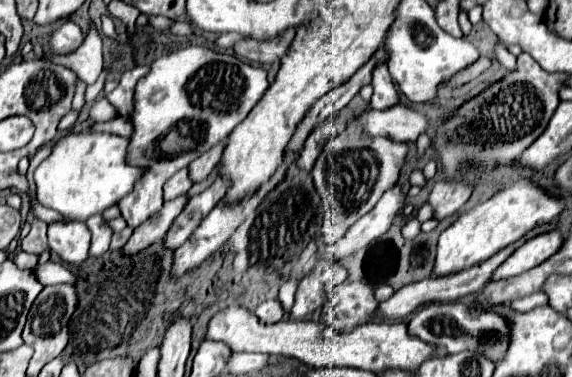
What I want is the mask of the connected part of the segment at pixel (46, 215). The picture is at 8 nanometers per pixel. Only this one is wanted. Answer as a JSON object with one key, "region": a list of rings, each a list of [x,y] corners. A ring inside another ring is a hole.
{"region":[[[38,202],[34,204],[34,212],[36,212],[36,216],[40,218],[40,220],[44,220],[44,222],[54,222],[54,220],[66,220],[66,218],[62,218],[60,214],[56,214],[54,210],[50,210],[50,208],[46,208],[46,206],[40,206]]]}

